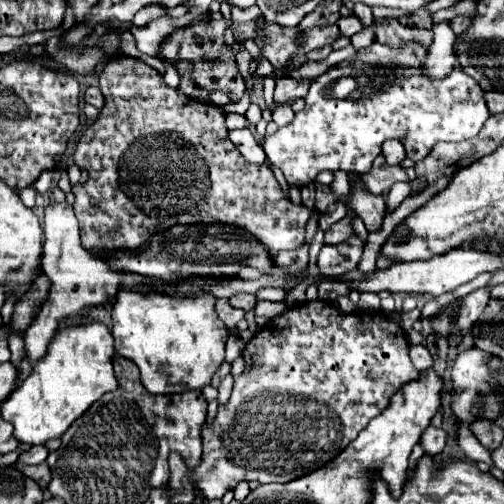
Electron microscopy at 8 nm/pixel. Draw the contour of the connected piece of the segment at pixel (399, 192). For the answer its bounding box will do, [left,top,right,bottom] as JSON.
[387,181,411,209]

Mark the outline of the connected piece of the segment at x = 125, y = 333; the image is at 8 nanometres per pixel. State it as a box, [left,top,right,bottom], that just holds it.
[113,289,227,395]

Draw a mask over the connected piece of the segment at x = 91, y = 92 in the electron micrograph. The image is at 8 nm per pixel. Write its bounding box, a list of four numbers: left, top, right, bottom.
[85,87,103,109]

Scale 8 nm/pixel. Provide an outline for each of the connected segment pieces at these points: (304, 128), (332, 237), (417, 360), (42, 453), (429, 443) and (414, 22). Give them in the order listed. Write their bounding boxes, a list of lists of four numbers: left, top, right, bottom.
[[263,45,491,185],[325,211,355,245],[409,345,431,371],[19,445,49,465],[421,425,448,457],[408,8,433,29]]

